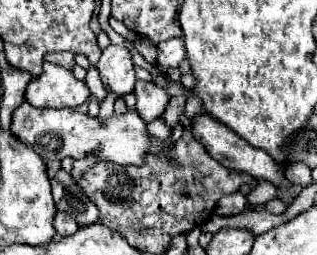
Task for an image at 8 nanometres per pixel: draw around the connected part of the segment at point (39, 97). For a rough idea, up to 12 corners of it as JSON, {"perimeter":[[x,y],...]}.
{"perimeter":[[43,64],[27,84],[37,108],[77,108],[89,88],[73,72]]}

